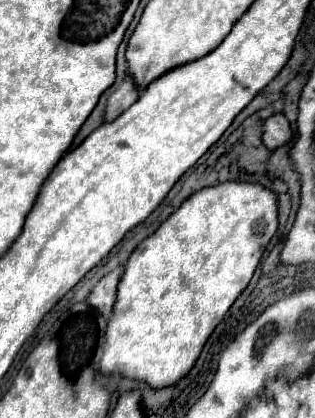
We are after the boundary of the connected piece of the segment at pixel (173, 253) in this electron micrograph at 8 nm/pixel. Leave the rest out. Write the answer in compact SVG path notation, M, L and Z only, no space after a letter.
M220 183L188 197L180 209L176 209L156 233L146 237L130 255L118 285L112 317L108 319L100 373L146 381L154 389L174 387L194 367L210 333L250 283L276 229L276 195L260 185Z

